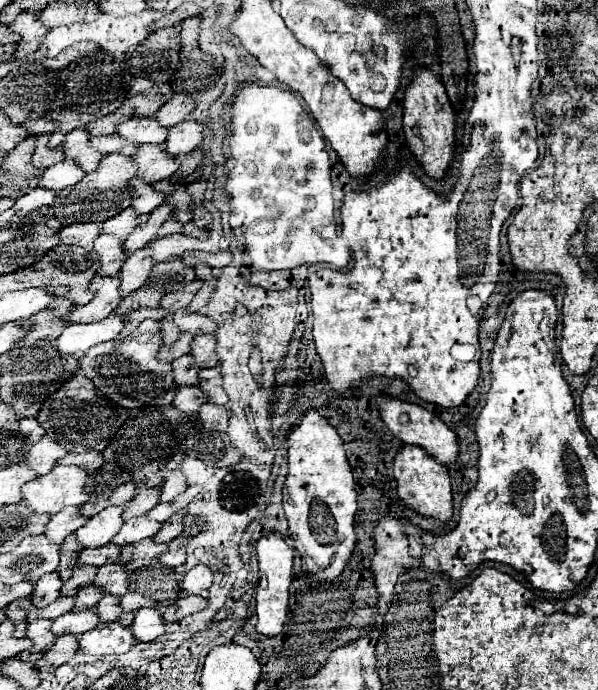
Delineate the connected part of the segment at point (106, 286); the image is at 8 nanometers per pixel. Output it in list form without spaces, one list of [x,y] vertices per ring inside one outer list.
[[[97,275],[89,287],[95,297],[91,303],[87,303],[85,307],[77,307],[75,311],[71,311],[69,319],[73,323],[89,323],[89,321],[101,321],[105,319],[109,313],[115,311],[115,307],[121,303],[123,295],[119,291],[119,279],[117,277],[103,277]]]

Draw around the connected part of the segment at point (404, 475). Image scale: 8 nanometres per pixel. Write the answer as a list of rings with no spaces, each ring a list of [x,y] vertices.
[[[403,445],[403,449],[399,449],[393,467],[395,467],[397,493],[399,493],[399,499],[405,503],[405,507],[413,509],[423,517],[435,517],[441,523],[451,521],[453,497],[451,497],[451,479],[449,479],[447,467],[439,465],[423,449],[411,447],[411,445]]]

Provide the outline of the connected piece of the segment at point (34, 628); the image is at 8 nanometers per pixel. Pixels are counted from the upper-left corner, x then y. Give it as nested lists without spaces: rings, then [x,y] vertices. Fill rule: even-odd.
[[[47,619],[31,621],[27,625],[27,637],[33,641],[33,647],[19,655],[19,659],[25,663],[35,663],[37,659],[41,659],[55,645],[55,639],[57,639],[55,633],[51,631],[51,621]]]

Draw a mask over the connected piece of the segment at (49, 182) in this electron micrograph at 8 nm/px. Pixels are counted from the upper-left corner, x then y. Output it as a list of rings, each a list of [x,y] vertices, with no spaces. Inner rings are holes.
[[[61,161],[53,167],[47,167],[39,179],[41,187],[47,189],[65,189],[65,187],[73,187],[75,183],[79,183],[79,179],[83,179],[85,171],[79,167],[79,163],[75,161]]]

